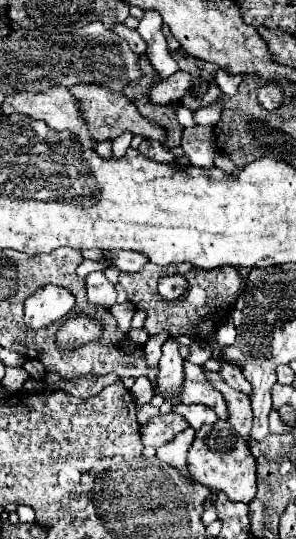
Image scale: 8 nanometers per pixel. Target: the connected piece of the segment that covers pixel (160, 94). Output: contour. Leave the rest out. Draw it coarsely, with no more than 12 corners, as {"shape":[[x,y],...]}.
{"shape":[[177,71],[149,87],[155,105],[175,103],[191,89],[191,77]]}

